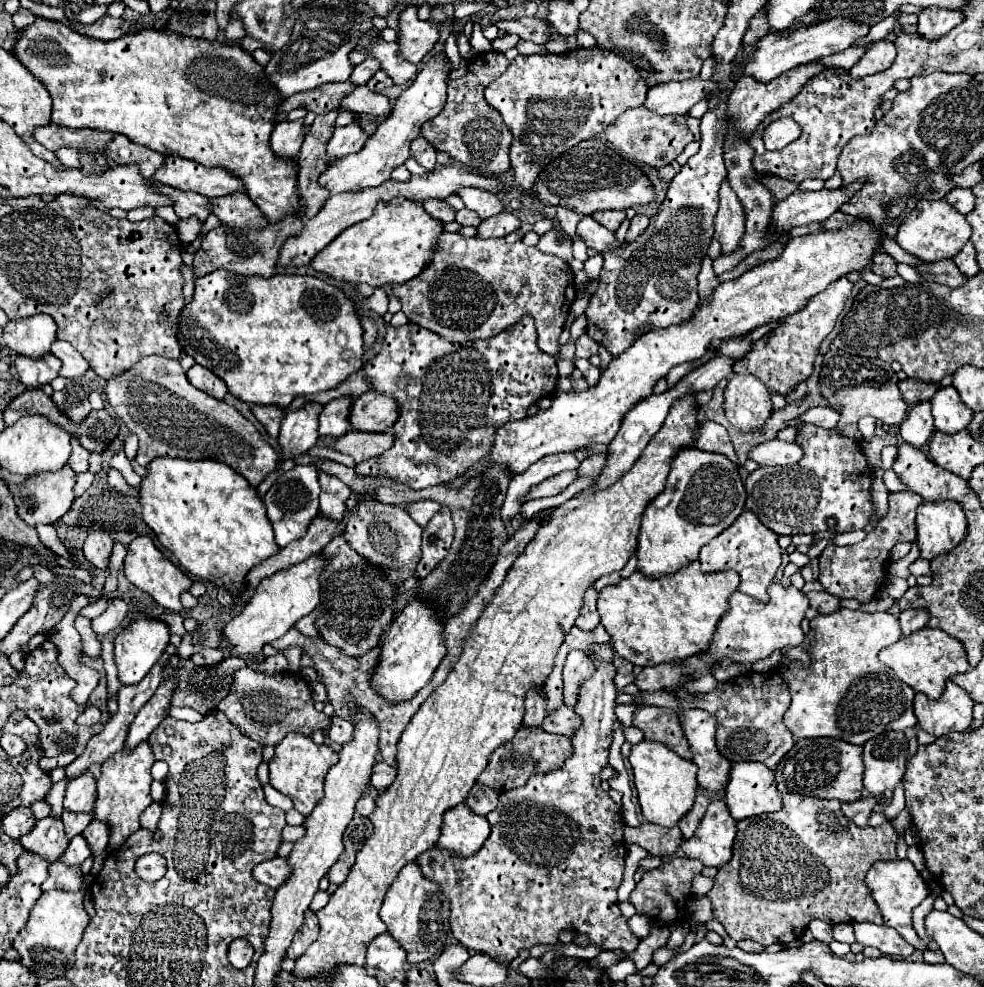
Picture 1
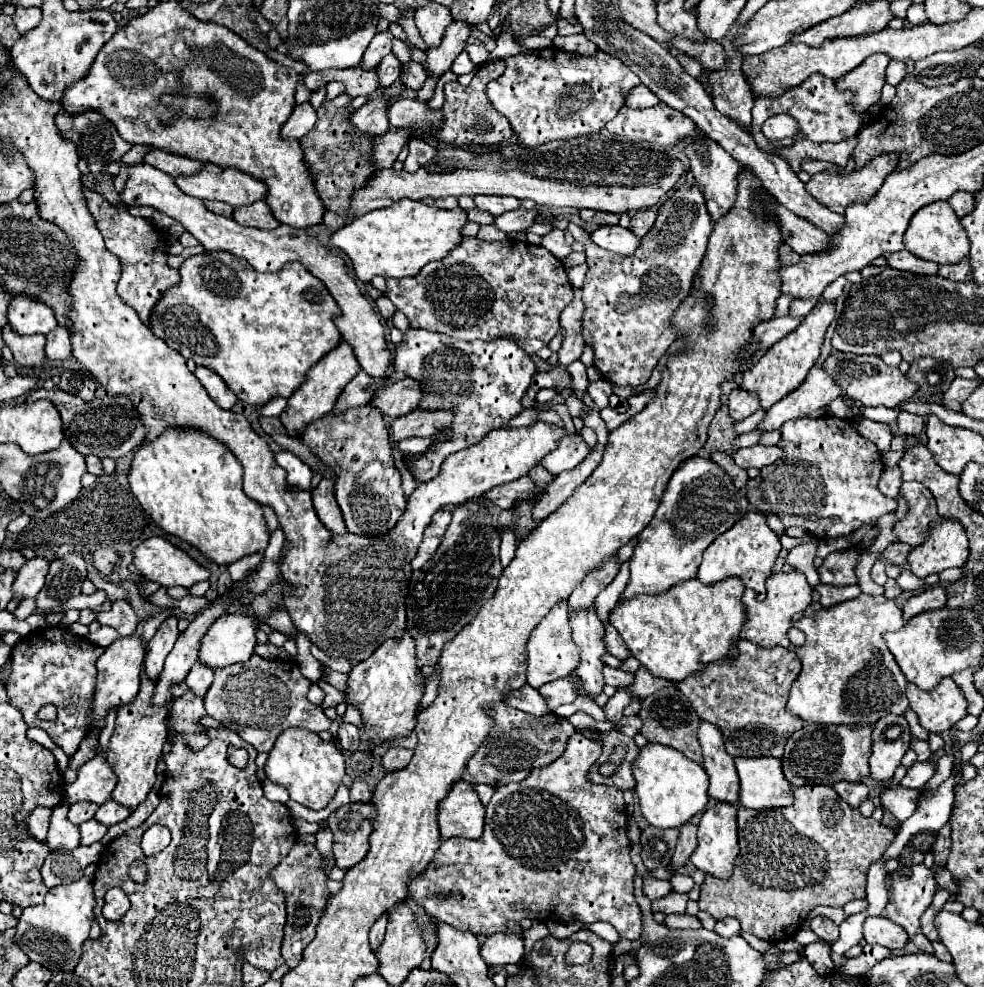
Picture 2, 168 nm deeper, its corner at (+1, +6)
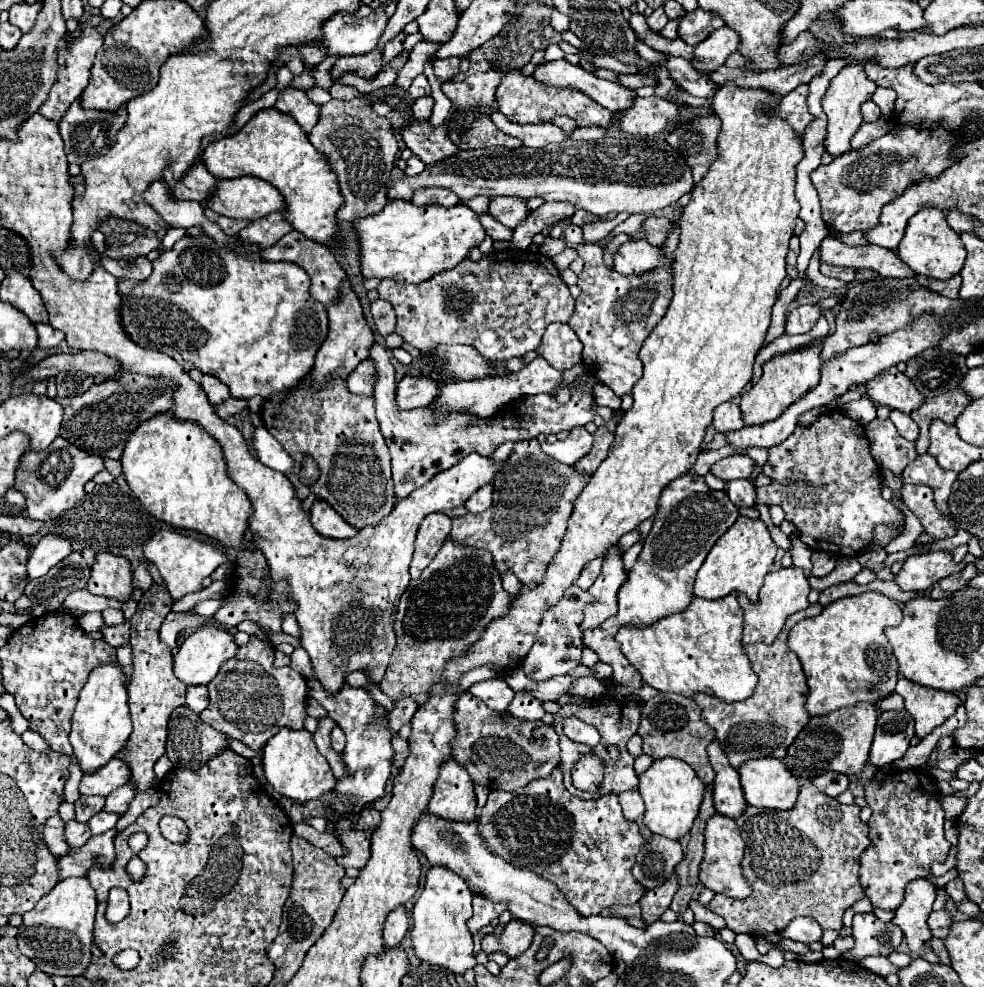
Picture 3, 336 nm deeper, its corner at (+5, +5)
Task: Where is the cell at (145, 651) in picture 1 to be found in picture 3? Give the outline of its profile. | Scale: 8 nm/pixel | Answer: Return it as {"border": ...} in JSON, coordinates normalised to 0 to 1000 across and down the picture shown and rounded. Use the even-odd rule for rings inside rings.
{"border":[[[119,672],[99,676],[82,704],[74,722],[70,753],[74,757],[74,765],[78,767],[82,783],[97,783],[105,775],[109,775],[129,753],[133,745],[133,724],[129,716],[129,696],[127,696],[125,680]]]}

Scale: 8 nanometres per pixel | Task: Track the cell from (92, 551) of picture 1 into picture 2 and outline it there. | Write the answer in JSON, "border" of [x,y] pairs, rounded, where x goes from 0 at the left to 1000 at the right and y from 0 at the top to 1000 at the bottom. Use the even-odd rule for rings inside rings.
{"border":[[[105,555],[105,557],[95,559],[92,569],[95,569],[95,573],[101,578],[103,584],[111,584],[111,582],[115,580],[115,575],[117,575],[119,565],[121,565],[121,561],[119,561],[117,557],[113,557],[113,555]]]}

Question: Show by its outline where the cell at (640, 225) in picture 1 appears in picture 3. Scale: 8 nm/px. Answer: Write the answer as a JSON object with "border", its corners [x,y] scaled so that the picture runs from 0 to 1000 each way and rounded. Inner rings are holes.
{"border":[[[660,220],[653,230],[658,230],[658,244],[666,250],[674,250],[674,246],[678,244],[680,234],[684,232],[684,224],[678,220]]]}

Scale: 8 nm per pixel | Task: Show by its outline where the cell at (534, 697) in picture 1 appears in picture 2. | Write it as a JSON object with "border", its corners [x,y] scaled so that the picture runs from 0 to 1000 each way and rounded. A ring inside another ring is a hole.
{"border":[[[570,610],[556,622],[552,630],[540,640],[540,646],[536,650],[536,693],[542,697],[550,697],[552,693],[566,689],[570,685],[576,685],[584,679],[584,671],[588,671],[586,655],[580,648],[580,636],[578,636],[578,624],[576,624],[576,610]]]}

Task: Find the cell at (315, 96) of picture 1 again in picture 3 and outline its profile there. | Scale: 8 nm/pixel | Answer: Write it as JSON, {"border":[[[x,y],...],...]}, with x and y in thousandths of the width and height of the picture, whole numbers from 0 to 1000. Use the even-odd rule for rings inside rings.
{"border":[[[381,48],[379,52],[375,54],[369,54],[369,56],[357,56],[357,58],[347,58],[342,62],[345,68],[338,70],[338,80],[349,76],[351,70],[357,70],[357,72],[363,72],[367,78],[375,80],[377,76],[381,76],[385,70],[387,70],[387,58],[389,58],[389,48]]]}

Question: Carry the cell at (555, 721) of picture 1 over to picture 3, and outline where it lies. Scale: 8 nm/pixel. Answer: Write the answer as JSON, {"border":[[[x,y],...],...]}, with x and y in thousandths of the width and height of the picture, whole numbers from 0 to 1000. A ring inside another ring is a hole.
{"border":[[[509,688],[483,692],[477,696],[477,702],[483,704],[485,708],[489,708],[495,716],[499,716],[503,720],[513,720],[515,712],[519,712],[519,708],[523,704],[519,698],[515,698],[515,692]]]}

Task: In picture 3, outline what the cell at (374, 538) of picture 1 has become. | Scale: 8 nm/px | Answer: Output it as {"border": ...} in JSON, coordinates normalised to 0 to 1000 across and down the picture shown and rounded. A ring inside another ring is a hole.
{"border":[[[310,380],[298,394],[275,400],[265,414],[269,435],[298,465],[298,475],[292,479],[292,485],[304,506],[318,499],[322,506],[332,508],[359,534],[369,536],[385,530],[401,514],[401,499],[395,455],[381,425],[381,404],[359,400],[353,394],[353,386],[347,382],[332,386],[320,398],[314,398],[314,394],[316,380]],[[310,461],[318,463],[326,475],[326,485],[316,493],[304,487],[304,475]]]}

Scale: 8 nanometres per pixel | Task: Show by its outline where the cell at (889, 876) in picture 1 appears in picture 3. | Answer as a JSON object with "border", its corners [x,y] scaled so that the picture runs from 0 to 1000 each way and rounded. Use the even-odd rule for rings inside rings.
{"border":[[[930,891],[930,895],[922,897],[920,913],[910,923],[908,935],[914,937],[916,943],[920,945],[920,953],[926,966],[944,976],[954,976],[954,970],[944,959],[946,943],[942,937],[942,929],[946,925],[948,913],[950,913],[950,897],[942,891]]]}

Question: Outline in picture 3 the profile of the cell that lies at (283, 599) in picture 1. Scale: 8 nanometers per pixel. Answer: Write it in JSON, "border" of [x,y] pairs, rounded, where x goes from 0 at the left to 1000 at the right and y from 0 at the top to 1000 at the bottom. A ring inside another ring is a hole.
{"border":[[[202,635],[192,643],[176,666],[178,686],[194,694],[210,694],[223,680],[225,672],[239,664],[239,649],[227,635]]]}

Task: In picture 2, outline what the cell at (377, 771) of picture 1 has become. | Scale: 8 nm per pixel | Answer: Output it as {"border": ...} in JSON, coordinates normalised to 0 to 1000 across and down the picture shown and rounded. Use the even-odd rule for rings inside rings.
{"border":[[[397,758],[385,772],[387,778],[391,780],[408,780],[410,776],[414,776],[414,772],[418,770],[420,760],[412,760],[412,758]]]}

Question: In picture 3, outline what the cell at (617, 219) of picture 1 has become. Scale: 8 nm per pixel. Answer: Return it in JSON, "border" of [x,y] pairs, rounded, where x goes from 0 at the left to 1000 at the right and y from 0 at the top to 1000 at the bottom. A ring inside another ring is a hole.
{"border":[[[588,212],[582,220],[580,220],[580,226],[582,228],[595,228],[595,226],[603,226],[603,224],[609,224],[611,220],[607,220],[607,218],[601,218],[599,214],[592,214],[592,212]]]}

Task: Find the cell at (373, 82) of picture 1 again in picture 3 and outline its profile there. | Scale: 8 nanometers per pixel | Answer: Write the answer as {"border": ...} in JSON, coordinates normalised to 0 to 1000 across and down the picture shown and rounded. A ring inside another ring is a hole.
{"border":[[[408,31],[403,37],[399,37],[397,42],[393,42],[393,46],[391,46],[391,50],[389,50],[389,66],[391,64],[395,64],[397,60],[401,60],[408,52],[410,52],[410,42],[412,42],[412,33]]]}

